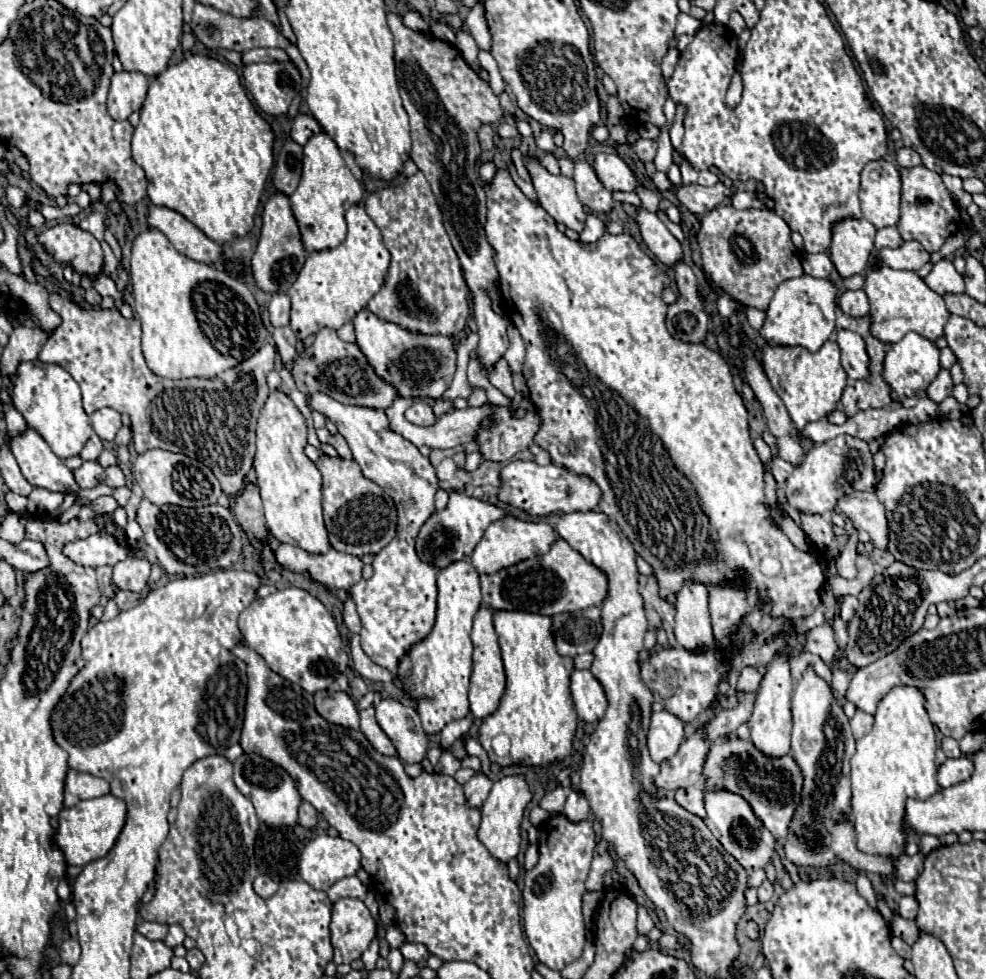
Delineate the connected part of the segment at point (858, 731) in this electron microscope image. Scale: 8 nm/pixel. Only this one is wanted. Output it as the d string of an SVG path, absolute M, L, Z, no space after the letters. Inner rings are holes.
M856 710L854 718L850 720L850 726L852 726L852 734L854 734L854 738L860 740L862 736L866 736L866 734L872 730L872 724L874 724L874 716Z

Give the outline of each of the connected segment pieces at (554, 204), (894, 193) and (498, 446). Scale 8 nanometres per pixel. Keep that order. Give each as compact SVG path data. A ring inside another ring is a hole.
M530 154L524 156L524 166L532 178L534 190L538 194L540 206L556 220L566 224L566 228L572 228L580 232L584 228L584 206L580 204L574 188L574 180L566 178L562 174L552 176L540 160L532 158Z
M886 160L868 162L862 170L862 184L860 184L860 204L864 218L874 224L874 228L886 228L896 226L900 220L900 196L902 196L902 184L900 174L894 164Z
M494 406L494 412L486 416L480 422L480 428L476 432L476 444L478 452L482 454L484 460L496 460L496 462L506 462L514 454L526 450L532 444L532 438L540 426L540 418L536 412L528 412L524 418L514 418L510 412L510 406Z

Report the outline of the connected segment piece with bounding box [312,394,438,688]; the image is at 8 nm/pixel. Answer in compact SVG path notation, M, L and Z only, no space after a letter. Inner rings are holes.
M312 394L312 408L336 424L338 432L346 438L362 474L376 482L396 502L398 508L396 538L374 556L374 576L352 586L350 596L354 598L362 620L362 650L370 656L372 662L388 668L394 676L394 684L404 688L404 682L398 676L398 664L416 642L430 634L436 620L438 568L420 560L416 552L416 536L422 524L436 512L434 494L438 490L438 478L430 460L424 458L416 446L400 438L400 434L392 434L388 430L388 420L382 410L344 406L326 394Z

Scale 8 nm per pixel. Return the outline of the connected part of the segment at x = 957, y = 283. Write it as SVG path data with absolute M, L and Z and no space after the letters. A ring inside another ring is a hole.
M940 260L934 264L932 272L924 278L924 282L940 296L948 294L964 294L964 278L954 270L950 260Z

